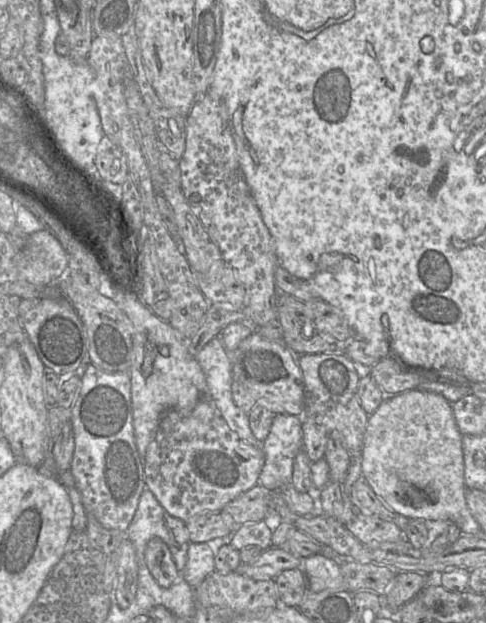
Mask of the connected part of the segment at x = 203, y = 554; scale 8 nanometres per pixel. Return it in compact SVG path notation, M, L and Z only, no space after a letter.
M190 543L181 577L194 589L215 571L215 548L208 543Z

